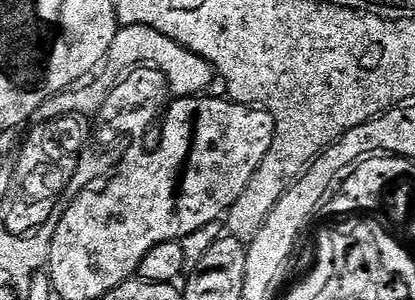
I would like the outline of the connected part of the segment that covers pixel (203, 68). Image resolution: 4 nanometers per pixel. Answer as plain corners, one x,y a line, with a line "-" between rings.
126,25
117,28
114,39
110,43
107,57
102,67
88,74
83,81
77,81
68,89
63,89
58,95
46,99
42,107
38,107
34,121
37,126
47,125
49,121
75,113
85,119
100,112
104,101
108,97
110,83
115,82
121,75
129,72
133,67
147,67
156,69
168,80
168,87
173,98
194,97
205,92
204,89
214,81
214,70
209,61
194,55
186,47
174,43
162,31
154,31
154,27
145,25

